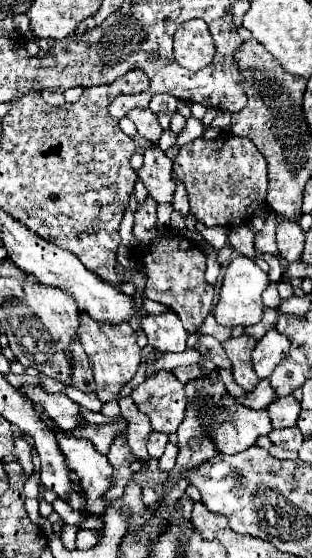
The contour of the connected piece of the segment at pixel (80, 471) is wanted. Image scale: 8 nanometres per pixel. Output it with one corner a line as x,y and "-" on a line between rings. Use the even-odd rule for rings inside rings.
33,403
33,409
41,419
49,421
55,427
55,437
63,447
67,465
71,465
71,469
77,473
81,487
87,493
87,501
91,501
91,511
95,515
103,513
109,507
109,503
103,501
101,495
111,487
111,465
107,457
101,455
89,439
67,435
61,427
57,427
55,419
51,421
51,417
45,413
41,403

